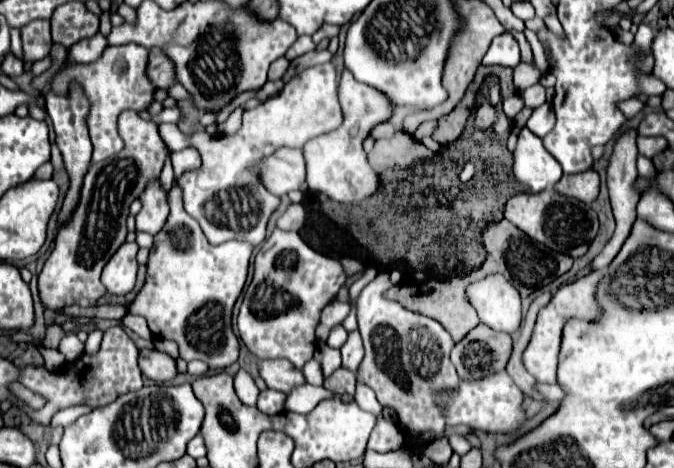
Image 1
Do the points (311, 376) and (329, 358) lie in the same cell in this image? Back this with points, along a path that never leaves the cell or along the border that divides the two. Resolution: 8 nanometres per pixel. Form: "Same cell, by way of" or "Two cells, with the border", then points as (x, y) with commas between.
Two cells, with the border (314, 358), (315, 360), (318, 360), (320, 362), (322, 373), (324, 374), (325, 378)

